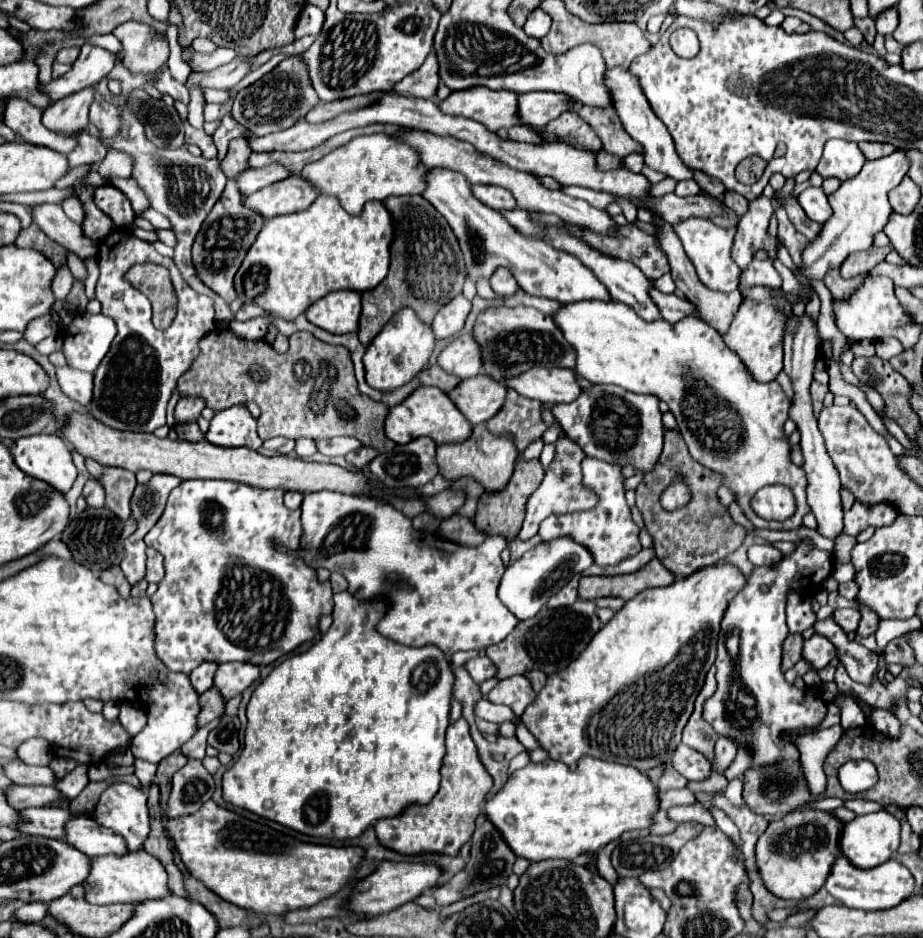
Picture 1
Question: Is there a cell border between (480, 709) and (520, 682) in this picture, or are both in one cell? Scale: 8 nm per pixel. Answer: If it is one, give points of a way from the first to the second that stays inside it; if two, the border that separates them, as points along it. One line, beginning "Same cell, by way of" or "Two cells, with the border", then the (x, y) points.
Two cells, with the border (487, 697), (493, 704), (508, 706), (520, 717)

